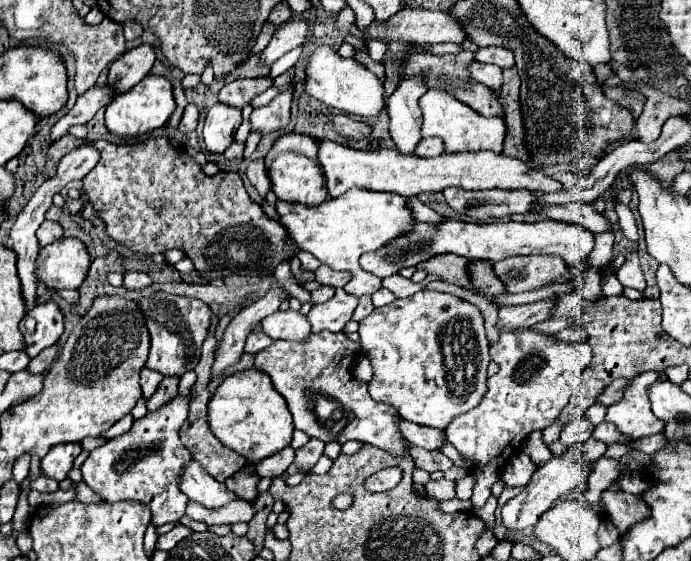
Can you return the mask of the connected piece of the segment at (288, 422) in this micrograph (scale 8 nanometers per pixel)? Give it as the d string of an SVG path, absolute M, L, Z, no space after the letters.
M255 368L227 376L209 402L209 426L223 446L235 450L247 462L267 458L291 444L293 418L285 398L275 390L271 378Z

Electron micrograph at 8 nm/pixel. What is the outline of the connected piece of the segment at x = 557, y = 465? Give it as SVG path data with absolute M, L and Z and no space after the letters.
M589 438L583 444L571 446L563 456L553 456L545 466L541 466L529 480L529 484L523 488L523 492L515 498L511 498L503 510L501 510L501 518L503 518L503 526L507 530L519 530L519 528L527 528L531 524L537 524L539 516L549 510L559 498L563 498L569 490L573 490L575 486L579 486L581 482L587 480L589 476L589 462L597 460L605 454L607 444L599 442L595 438Z

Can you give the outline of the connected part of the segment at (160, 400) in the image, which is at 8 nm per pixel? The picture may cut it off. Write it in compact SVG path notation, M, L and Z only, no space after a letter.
M163 378L159 388L155 390L155 394L147 400L147 410L153 412L159 406L163 406L165 402L169 402L177 394L177 386L179 386L179 378Z

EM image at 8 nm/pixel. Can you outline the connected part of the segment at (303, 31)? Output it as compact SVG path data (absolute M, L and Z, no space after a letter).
M295 18L285 24L281 24L269 46L263 50L263 64L273 64L277 58L287 54L289 50L299 48L305 42L305 36L309 34L309 20L307 18Z

